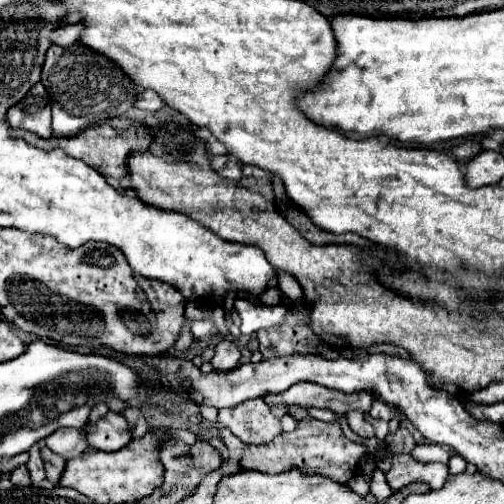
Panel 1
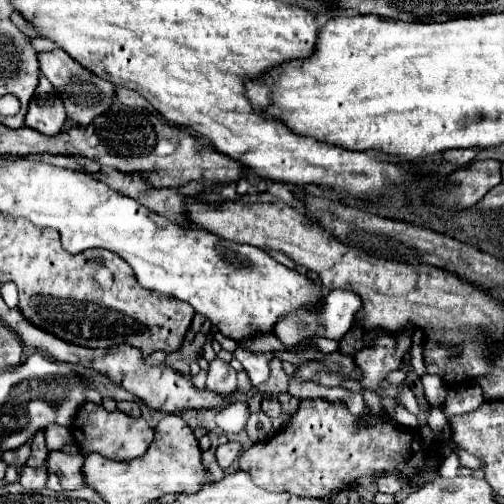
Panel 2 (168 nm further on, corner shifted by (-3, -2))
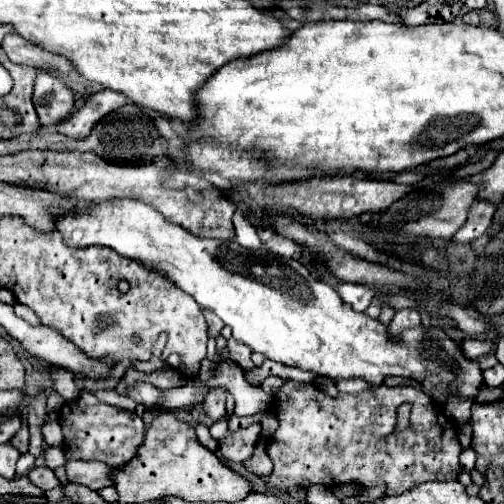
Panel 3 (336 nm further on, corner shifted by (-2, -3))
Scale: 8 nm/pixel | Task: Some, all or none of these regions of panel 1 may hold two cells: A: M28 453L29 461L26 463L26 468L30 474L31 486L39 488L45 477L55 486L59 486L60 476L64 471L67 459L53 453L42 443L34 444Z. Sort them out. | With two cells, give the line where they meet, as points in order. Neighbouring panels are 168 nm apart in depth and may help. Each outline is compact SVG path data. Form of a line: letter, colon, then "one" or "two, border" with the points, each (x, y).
A: two, border (42, 445), (39, 452), (45, 476)

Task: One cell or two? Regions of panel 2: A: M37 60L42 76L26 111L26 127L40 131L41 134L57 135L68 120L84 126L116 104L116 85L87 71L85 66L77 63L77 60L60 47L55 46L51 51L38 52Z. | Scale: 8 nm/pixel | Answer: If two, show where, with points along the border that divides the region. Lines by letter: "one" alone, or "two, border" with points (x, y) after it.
A: two, border (42, 76), (53, 85), (62, 98), (68, 119)

